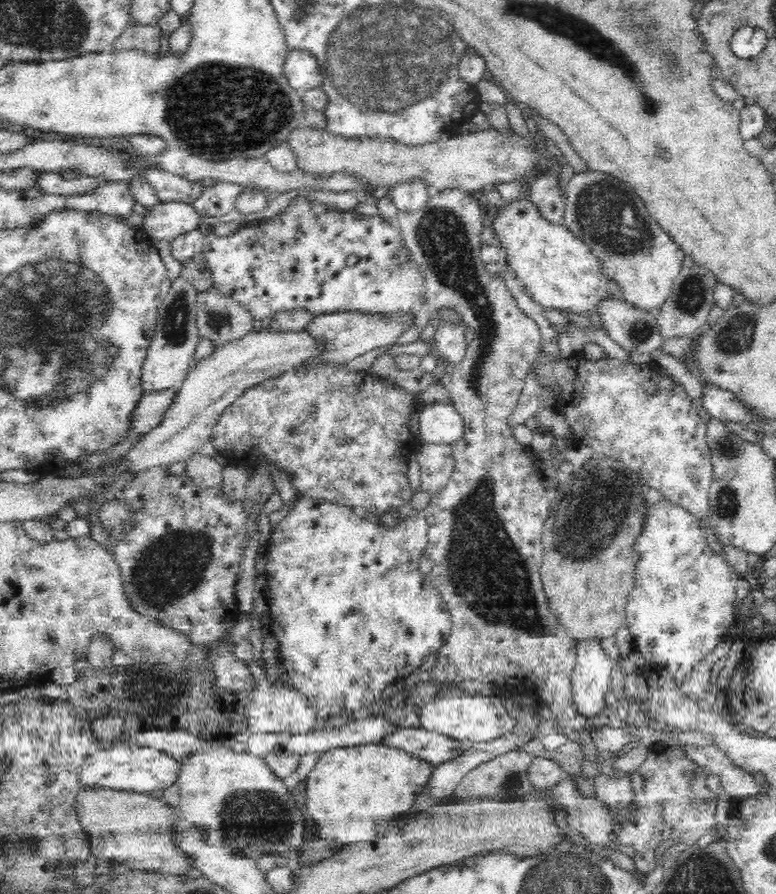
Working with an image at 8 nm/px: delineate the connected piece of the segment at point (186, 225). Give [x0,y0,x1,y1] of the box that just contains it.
[141,201,203,244]

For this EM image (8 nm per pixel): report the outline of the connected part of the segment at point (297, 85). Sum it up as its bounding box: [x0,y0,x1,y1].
[283,50,323,90]

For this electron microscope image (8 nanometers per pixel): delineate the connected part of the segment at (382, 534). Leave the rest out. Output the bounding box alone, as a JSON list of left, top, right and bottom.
[264,496,453,718]

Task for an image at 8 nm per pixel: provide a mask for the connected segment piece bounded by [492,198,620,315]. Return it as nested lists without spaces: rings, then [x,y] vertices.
[[[528,198],[506,205],[492,227],[496,231],[495,243],[501,249],[507,265],[524,282],[530,297],[543,308],[584,315],[594,313],[609,288],[620,295],[612,280],[604,276],[602,264],[587,245],[563,225],[546,220]]]

